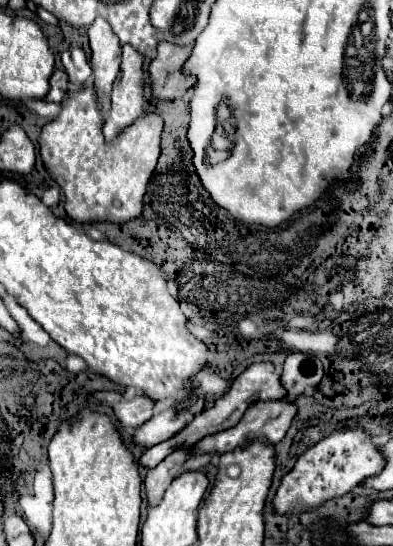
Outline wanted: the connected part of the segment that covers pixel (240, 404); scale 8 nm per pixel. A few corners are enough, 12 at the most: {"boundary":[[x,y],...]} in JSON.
{"boundary":[[253,363],[231,389],[175,437],[149,447],[139,465],[229,429],[259,401],[283,399],[271,363]]}

